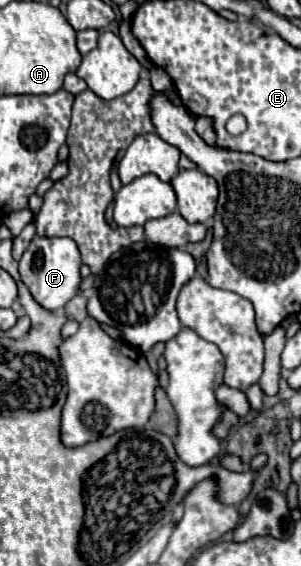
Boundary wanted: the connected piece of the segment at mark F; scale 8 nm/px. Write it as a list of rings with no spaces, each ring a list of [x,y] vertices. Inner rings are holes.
[[[34,237],[18,265],[20,265],[20,277],[28,285],[34,301],[48,311],[62,309],[78,293],[82,281],[80,277],[82,261],[76,243],[68,237],[56,237],[56,239]]]

